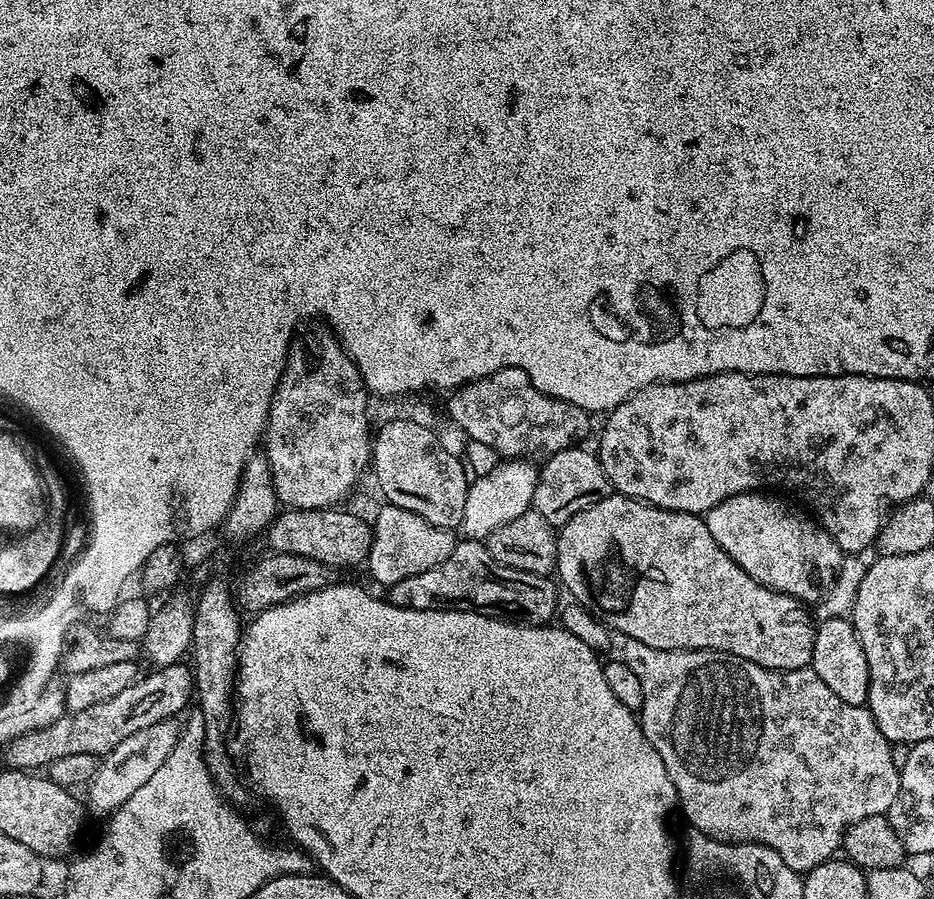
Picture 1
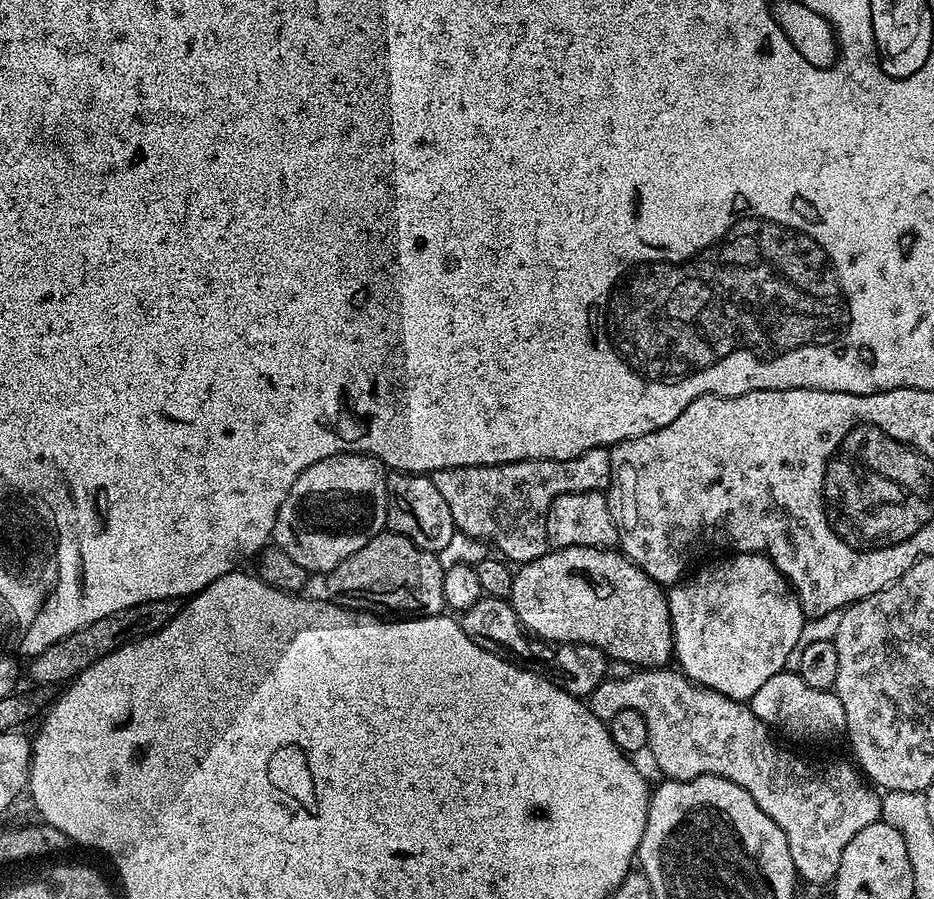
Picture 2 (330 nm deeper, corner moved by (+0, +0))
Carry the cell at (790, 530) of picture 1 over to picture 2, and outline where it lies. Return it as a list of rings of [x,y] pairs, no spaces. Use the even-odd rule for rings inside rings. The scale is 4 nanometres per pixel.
[[[737,552],[729,555],[727,558],[729,560],[724,560],[721,564],[708,564],[705,568],[698,569],[696,573],[693,571],[687,578],[677,580],[675,584],[667,589],[668,609],[670,610],[670,618],[672,619],[674,660],[675,663],[680,663],[677,664],[679,671],[683,672],[689,680],[695,681],[696,684],[702,684],[705,688],[726,694],[732,700],[748,702],[751,701],[754,694],[758,694],[759,688],[762,687],[766,681],[770,678],[774,678],[774,674],[785,671],[784,663],[789,656],[790,650],[794,650],[794,646],[798,642],[798,636],[802,632],[806,617],[792,585],[785,580],[784,575],[777,570],[774,566],[774,562],[768,559],[767,556],[759,552]]]

